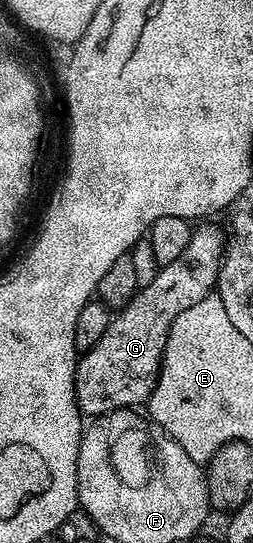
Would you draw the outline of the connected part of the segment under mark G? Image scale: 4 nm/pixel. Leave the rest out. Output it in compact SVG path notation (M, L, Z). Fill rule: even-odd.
M210 224L199 225L202 227L193 231L184 252L172 264L161 267L152 284L141 287L134 299L111 317L100 340L79 357L74 391L83 415L110 414L113 410L138 408L148 402L161 372L165 338L173 320L192 304L215 293L218 285L224 242L218 239L216 227L206 225Z

